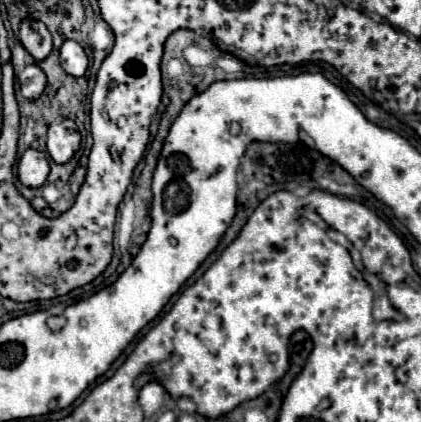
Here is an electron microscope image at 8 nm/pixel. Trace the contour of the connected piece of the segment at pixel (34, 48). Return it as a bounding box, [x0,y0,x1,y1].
[19,18,53,62]

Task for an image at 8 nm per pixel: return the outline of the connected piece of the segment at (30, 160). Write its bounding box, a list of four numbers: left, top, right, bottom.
[17,148,49,188]

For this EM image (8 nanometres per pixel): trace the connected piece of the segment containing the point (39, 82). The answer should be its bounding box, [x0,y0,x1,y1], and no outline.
[19,64,47,100]

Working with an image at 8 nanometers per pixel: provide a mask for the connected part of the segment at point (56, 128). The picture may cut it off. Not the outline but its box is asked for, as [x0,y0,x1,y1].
[47,120,79,162]

